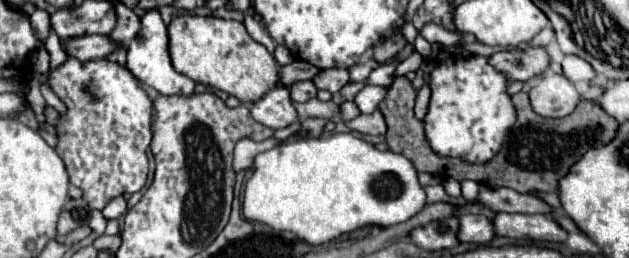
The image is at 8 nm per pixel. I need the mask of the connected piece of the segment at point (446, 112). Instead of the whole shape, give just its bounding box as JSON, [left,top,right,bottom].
[424,55,516,163]

